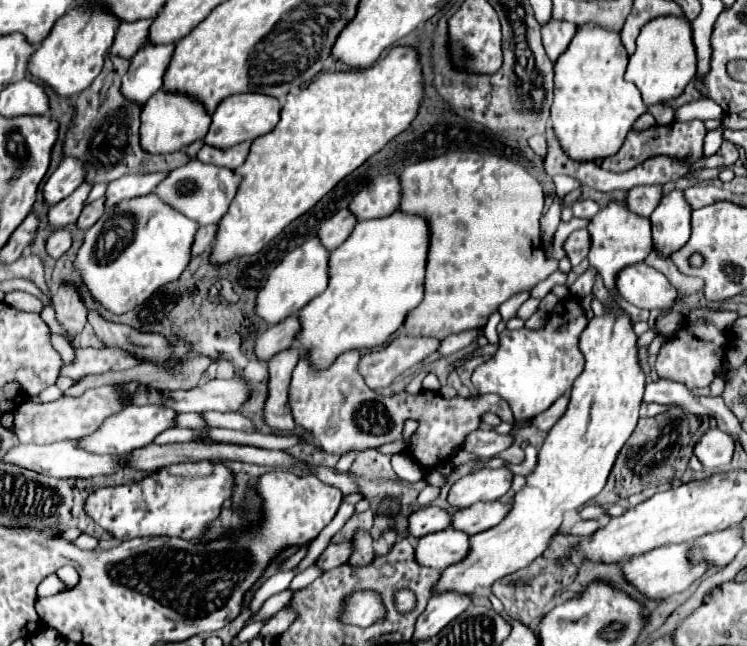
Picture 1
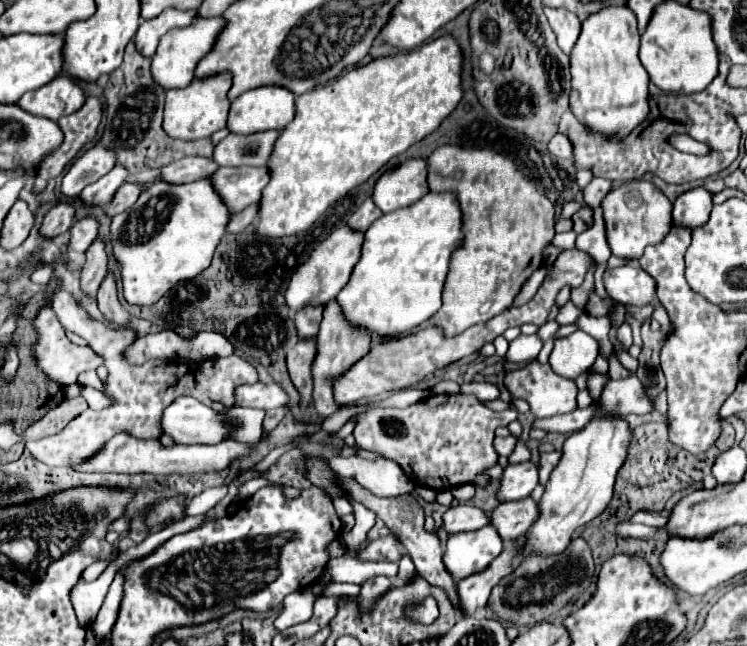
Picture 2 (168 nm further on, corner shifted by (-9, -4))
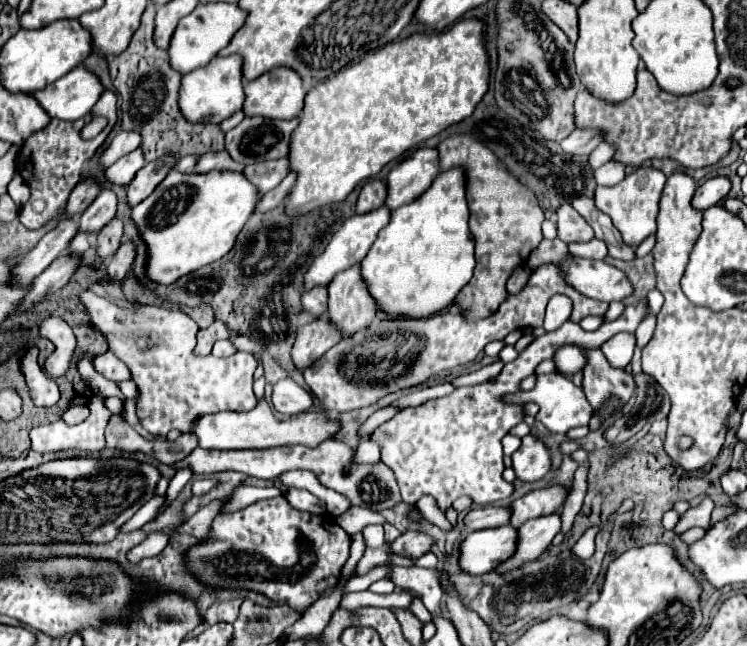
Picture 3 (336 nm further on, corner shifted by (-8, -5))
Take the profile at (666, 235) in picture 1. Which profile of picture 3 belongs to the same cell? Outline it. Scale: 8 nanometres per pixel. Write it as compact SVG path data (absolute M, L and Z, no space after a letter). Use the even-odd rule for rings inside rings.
M723 175L707 179L703 185L697 187L695 197L693 197L693 205L697 209L709 209L711 205L717 205L719 201L723 201L727 197L727 193L731 191L731 181Z

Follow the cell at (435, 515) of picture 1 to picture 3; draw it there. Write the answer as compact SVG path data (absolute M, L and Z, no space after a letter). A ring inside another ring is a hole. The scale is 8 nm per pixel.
M475 507L471 513L467 513L465 517L465 525L471 531L479 531L479 529L489 529L489 527L501 527L501 525L509 525L509 517L511 517L511 507Z

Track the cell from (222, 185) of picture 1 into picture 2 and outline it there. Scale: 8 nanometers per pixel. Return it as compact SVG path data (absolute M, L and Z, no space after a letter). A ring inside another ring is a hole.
M252 166L218 168L218 172L214 176L206 176L206 180L218 188L218 196L226 200L226 208L230 208L232 216L260 200L262 188L268 184L268 170Z

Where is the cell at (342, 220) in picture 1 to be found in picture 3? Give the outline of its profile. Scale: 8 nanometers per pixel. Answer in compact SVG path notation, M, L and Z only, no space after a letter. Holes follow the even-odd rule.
M373 179L363 185L359 199L357 199L357 213L369 213L385 203L387 197L387 185L381 179Z

